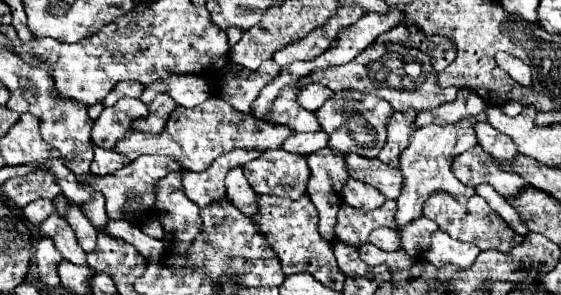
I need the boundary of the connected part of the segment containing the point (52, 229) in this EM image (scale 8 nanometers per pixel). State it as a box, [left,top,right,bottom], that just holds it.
[41,214,87,266]

